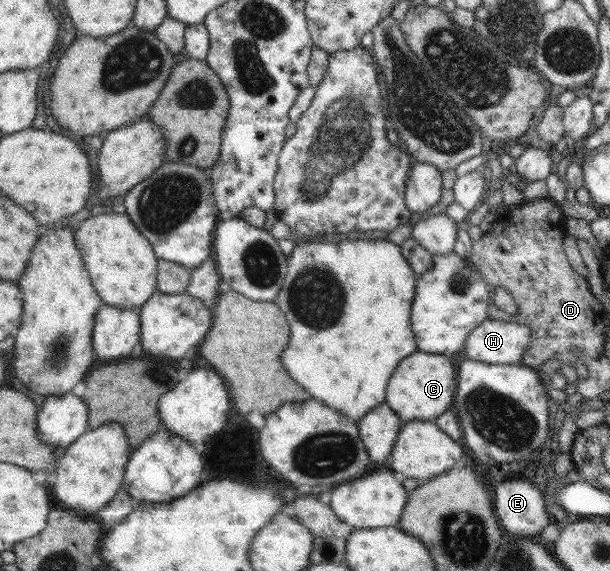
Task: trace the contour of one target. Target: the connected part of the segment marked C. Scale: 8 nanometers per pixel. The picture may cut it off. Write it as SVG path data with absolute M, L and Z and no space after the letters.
M416 350L394 369L386 388L385 402L400 417L402 427L412 421L434 421L448 411L458 388L456 364L446 356Z

